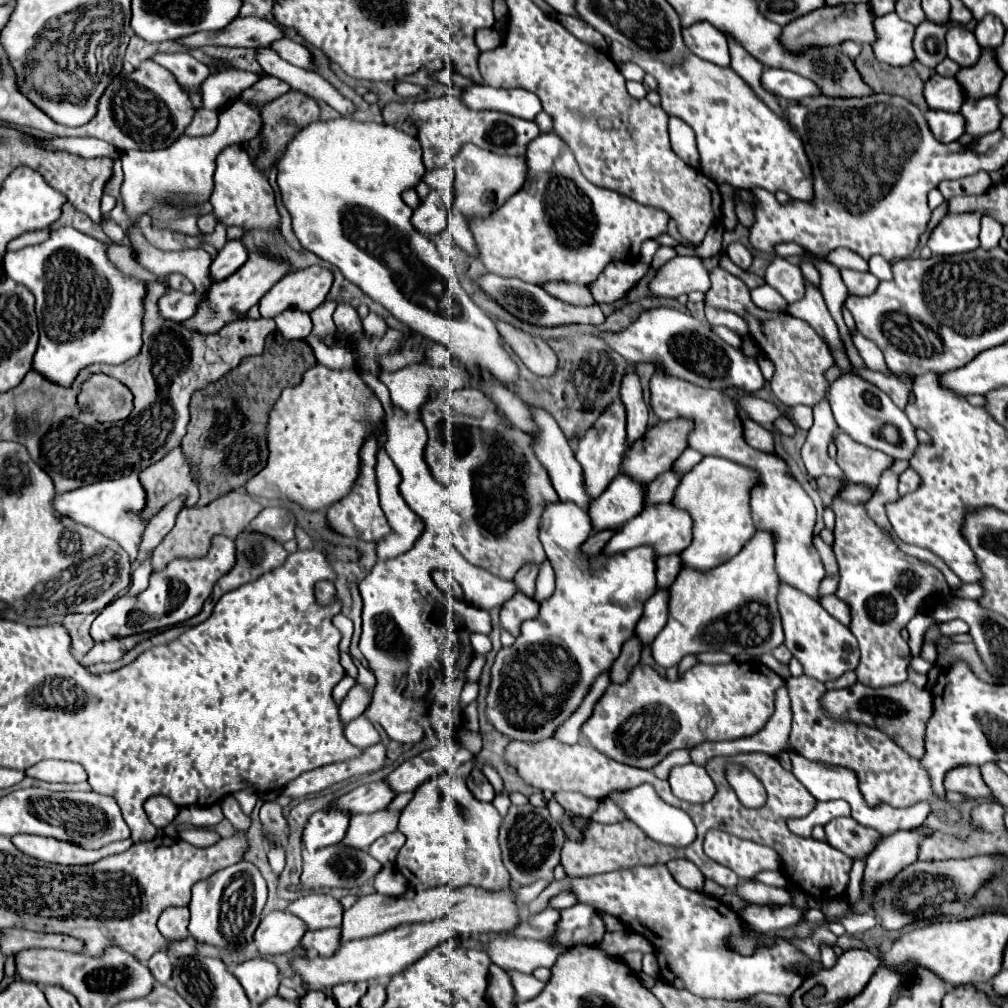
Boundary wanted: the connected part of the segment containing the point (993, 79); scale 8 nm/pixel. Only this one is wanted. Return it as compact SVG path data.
M990 47L982 49L982 55L976 65L964 67L956 73L956 79L960 81L960 85L964 85L968 99L982 99L988 95L996 95L1004 77L1006 73L996 63L996 53Z

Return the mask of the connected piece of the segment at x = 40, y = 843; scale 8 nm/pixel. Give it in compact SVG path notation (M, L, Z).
M14 835L12 843L26 855L32 855L48 863L60 863L60 865L90 865L108 855L122 853L130 847L130 841L126 839L126 841L118 841L102 849L96 849L96 851L88 851L68 841L58 841L58 839L38 837L38 835Z

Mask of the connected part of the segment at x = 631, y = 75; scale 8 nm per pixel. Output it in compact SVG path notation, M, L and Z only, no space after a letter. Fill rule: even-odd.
M632 62L618 64L618 69L624 78L629 81L642 82L645 72L638 65Z

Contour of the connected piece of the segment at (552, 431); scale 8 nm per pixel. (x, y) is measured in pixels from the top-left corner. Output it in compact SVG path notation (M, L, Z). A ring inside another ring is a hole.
M532 409L532 413L534 413L534 419L536 419L538 427L540 427L540 433L534 437L534 449L536 449L536 455L538 455L540 463L546 467L546 471L548 471L548 475L552 479L552 485L554 485L558 497L562 501L572 501L580 509L588 511L592 499L590 499L588 491L584 489L584 473L582 473L580 463L572 455L570 443L566 441L564 433L560 433L560 427L556 425L556 421L552 421L552 417L548 417L548 413L544 413L542 409Z

